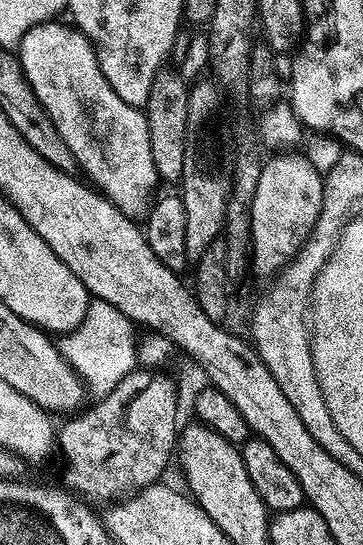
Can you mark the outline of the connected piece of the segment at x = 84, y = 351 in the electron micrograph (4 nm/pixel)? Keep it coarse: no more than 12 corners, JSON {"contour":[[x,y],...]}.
{"contour":[[90,300],[60,338],[88,390],[110,393],[138,368],[139,333],[123,311]]}

